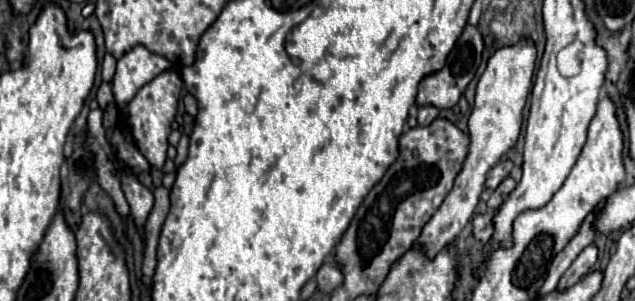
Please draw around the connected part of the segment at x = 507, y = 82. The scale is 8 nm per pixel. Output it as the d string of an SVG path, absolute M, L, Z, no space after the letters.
M524 39L514 47L498 49L478 81L476 87L476 103L472 107L468 129L470 129L470 151L464 161L460 175L456 177L454 189L448 193L440 209L432 215L432 219L424 225L422 235L416 239L418 245L426 251L428 257L434 257L444 245L454 241L454 237L466 227L472 219L474 209L478 205L480 193L484 191L484 183L488 179L490 169L500 161L500 157L516 145L516 139L522 129L522 111L526 99L532 91L532 77L536 69L536 47L532 41Z

